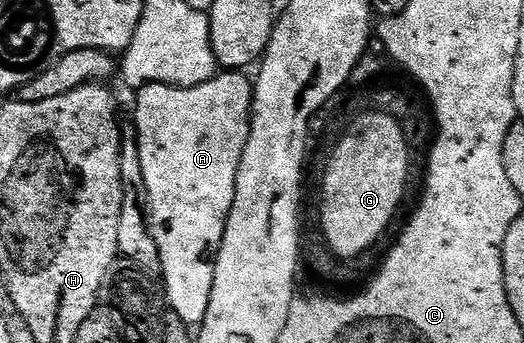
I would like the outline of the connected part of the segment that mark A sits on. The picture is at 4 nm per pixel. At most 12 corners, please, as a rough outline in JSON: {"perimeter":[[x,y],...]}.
{"perimeter":[[254,82],[142,85],[137,146],[169,306],[190,327]]}

